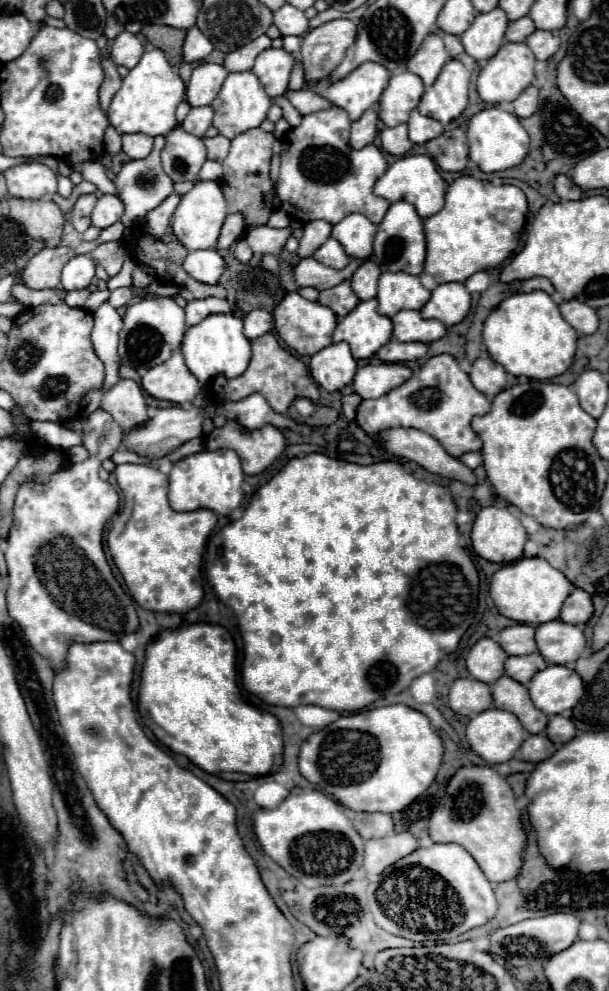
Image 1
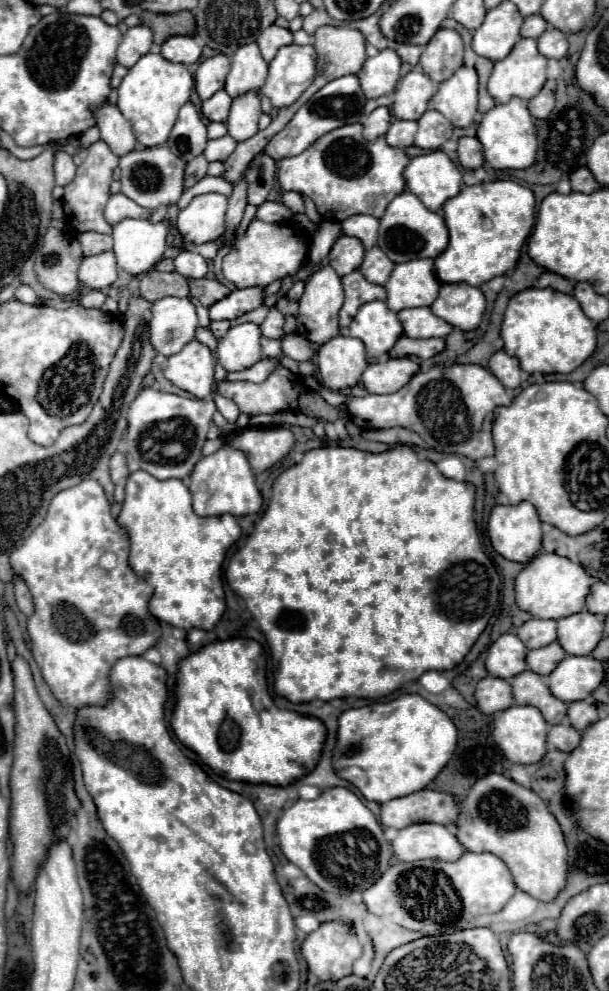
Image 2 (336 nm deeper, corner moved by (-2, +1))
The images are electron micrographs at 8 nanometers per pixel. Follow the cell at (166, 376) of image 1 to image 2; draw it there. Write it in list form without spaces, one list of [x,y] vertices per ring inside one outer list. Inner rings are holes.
[[[191,340],[179,354],[173,354],[167,360],[163,376],[195,398],[207,398],[211,394],[213,368],[215,362],[211,350],[197,340]]]

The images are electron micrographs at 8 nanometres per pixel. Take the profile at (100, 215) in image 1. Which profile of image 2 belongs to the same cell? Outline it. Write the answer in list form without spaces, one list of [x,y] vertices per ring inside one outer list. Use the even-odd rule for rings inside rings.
[[[111,194],[105,206],[105,220],[113,226],[125,218],[149,218],[149,214],[151,212],[147,208],[135,204],[125,194]]]

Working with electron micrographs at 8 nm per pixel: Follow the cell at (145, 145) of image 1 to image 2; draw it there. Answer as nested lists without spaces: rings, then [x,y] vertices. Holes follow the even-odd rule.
[[[105,102],[103,106],[95,108],[95,116],[97,116],[97,126],[101,130],[101,138],[109,144],[109,148],[117,156],[129,154],[137,146],[137,138],[131,130],[131,124],[123,118],[117,106]]]

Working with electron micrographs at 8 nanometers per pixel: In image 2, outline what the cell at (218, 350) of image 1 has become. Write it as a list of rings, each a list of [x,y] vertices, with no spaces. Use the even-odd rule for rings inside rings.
[[[245,322],[229,328],[229,332],[217,342],[215,362],[229,372],[251,368],[261,360],[261,330],[257,324]]]

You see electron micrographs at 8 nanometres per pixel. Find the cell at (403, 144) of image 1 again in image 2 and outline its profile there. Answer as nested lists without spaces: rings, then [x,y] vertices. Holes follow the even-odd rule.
[[[393,120],[391,128],[389,128],[389,130],[387,130],[387,134],[385,134],[387,144],[389,144],[389,146],[397,146],[397,148],[407,148],[407,146],[413,146],[415,130],[417,130],[417,122]]]

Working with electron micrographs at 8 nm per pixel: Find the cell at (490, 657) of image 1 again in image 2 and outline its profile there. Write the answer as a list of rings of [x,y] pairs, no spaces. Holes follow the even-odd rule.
[[[503,634],[489,646],[485,668],[491,676],[505,678],[505,680],[513,678],[527,668],[525,654],[527,648],[515,634]]]

